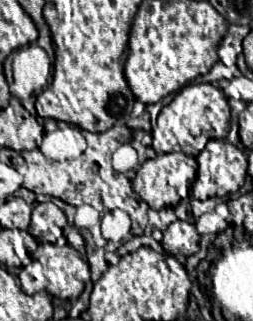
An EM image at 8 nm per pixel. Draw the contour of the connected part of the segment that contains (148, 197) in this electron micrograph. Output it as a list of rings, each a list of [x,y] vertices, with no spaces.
[[[167,153],[167,155],[159,155],[159,157],[155,157],[155,159],[145,161],[145,163],[143,163],[143,165],[137,169],[137,175],[135,175],[135,179],[133,179],[133,189],[135,189],[135,193],[137,193],[137,195],[139,195],[139,197],[141,197],[141,199],[143,199],[143,201],[145,201],[145,203],[151,207],[151,209],[157,209],[157,211],[159,211],[159,209],[163,209],[163,207],[177,205],[179,201],[189,198],[190,189],[189,195],[185,195],[185,197],[181,199],[181,197],[179,197],[179,193],[177,193],[177,189],[175,189],[175,187],[171,187],[171,185],[169,185],[169,181],[167,181],[167,177],[169,177],[169,169],[171,169],[173,165],[177,165],[179,161],[185,161],[187,165],[193,165],[193,167],[197,165],[197,163],[195,163],[195,159],[193,159],[193,157],[187,157],[185,153]]]

